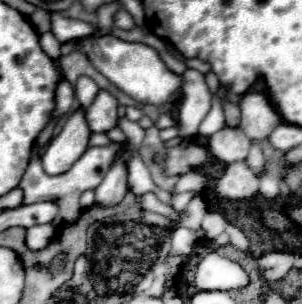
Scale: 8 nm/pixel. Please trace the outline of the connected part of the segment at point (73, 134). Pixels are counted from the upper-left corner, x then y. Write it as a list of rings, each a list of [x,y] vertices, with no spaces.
[[[78,110],[68,118],[60,134],[54,136],[52,142],[46,146],[42,154],[44,172],[50,176],[68,172],[72,164],[86,152],[88,136],[90,136],[90,130],[84,120],[84,110]]]

